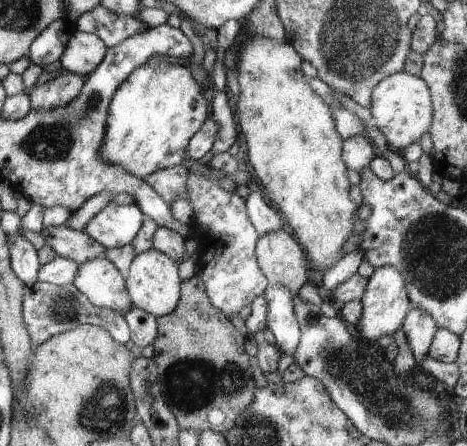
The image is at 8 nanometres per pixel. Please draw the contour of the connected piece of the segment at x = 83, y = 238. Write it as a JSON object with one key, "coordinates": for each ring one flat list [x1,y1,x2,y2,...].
{"coordinates":[[66,225,44,227,41,230,45,244,52,247,58,257,82,264,98,258,107,249,88,233,75,231]]}

